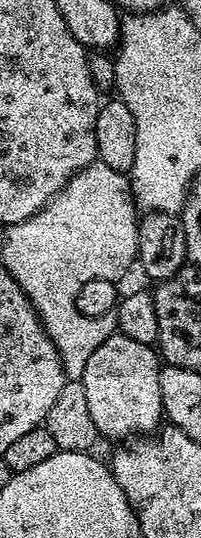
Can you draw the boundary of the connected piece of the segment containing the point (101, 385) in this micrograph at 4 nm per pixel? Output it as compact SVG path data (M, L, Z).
M115 333L91 353L87 360L87 369L83 369L80 381L87 392L87 406L91 418L95 421L98 436L117 441L129 441L134 437L145 437L163 423L163 397L159 397L159 373L163 366L158 352L143 341L133 341L131 337Z

